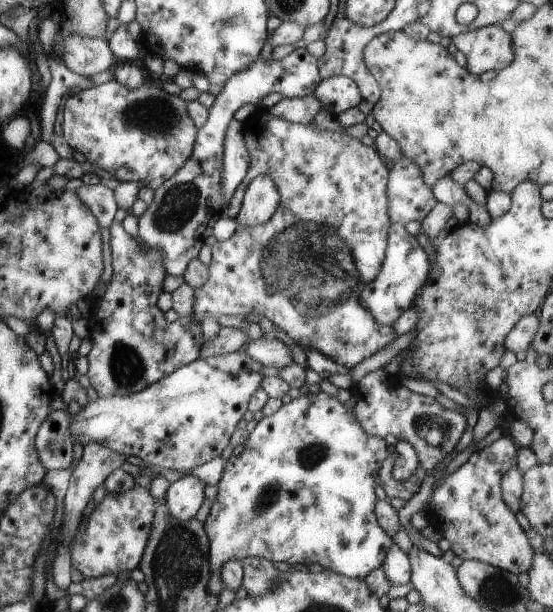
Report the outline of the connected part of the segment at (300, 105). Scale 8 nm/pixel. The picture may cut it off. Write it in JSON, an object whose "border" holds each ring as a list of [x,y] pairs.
{"border":[[[313,93],[298,98],[281,98],[267,111],[291,123],[309,124],[321,109],[321,102]]]}

